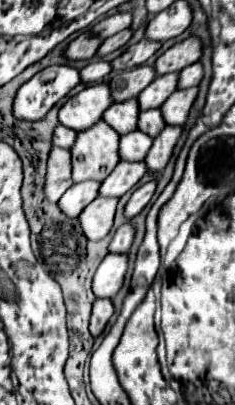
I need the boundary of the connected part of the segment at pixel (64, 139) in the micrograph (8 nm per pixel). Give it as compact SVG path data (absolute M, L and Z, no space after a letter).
M58 125L56 131L54 131L54 145L70 149L76 143L76 135L78 135L78 131L74 131L66 125Z

